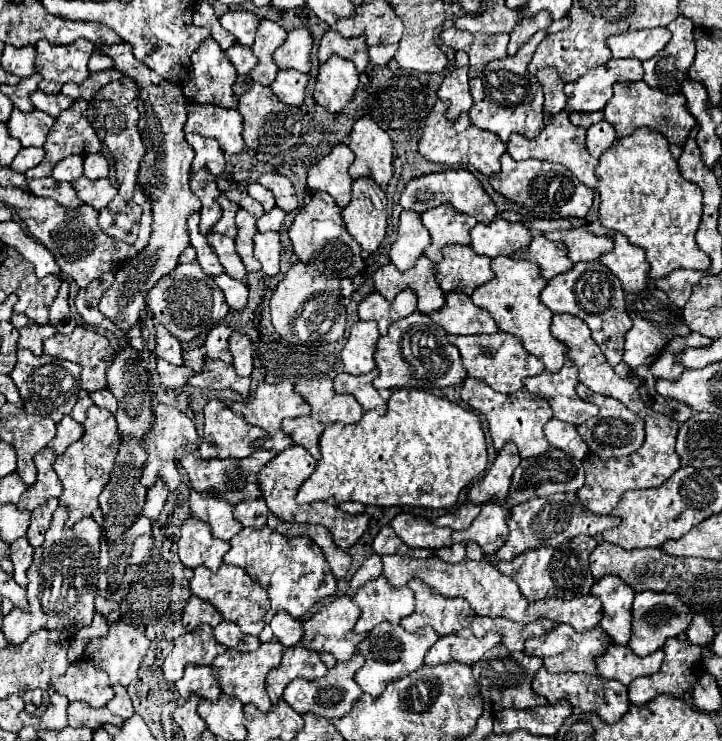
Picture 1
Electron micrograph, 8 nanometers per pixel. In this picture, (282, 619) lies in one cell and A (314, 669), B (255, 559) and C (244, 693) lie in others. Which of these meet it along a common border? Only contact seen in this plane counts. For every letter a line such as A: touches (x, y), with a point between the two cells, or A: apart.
A: touches (292, 645)
B: touches (288, 614)
C: touches (280, 642)

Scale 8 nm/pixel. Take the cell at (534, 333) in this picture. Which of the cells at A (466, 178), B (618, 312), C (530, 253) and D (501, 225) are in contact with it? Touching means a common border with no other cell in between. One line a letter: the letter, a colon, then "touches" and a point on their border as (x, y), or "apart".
A: apart
B: touches (542, 301)
C: touches (533, 263)
D: touches (502, 255)

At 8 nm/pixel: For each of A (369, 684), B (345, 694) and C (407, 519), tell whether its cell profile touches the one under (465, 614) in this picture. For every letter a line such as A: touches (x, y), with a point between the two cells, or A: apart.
A: touches (420, 629)
B: apart
C: apart

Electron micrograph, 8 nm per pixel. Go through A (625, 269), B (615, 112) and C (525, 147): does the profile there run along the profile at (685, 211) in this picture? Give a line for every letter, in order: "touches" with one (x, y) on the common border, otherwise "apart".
A: touches (639, 247)
B: touches (657, 131)
C: touches (596, 175)

